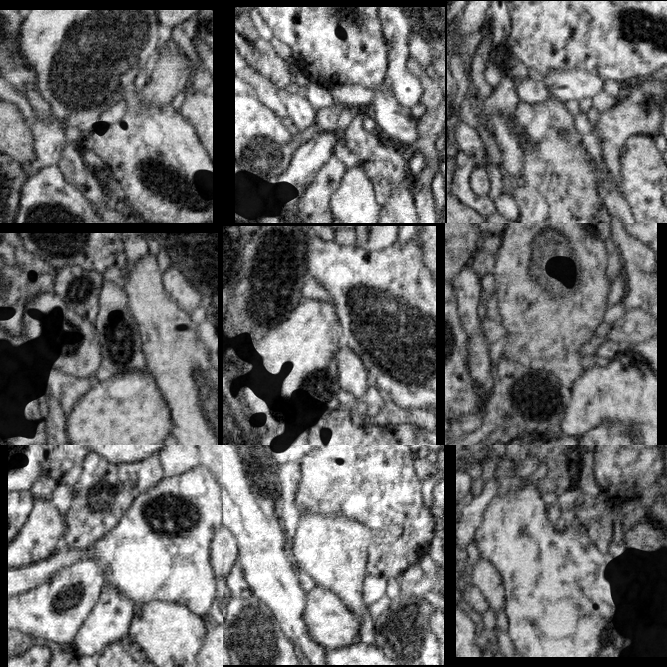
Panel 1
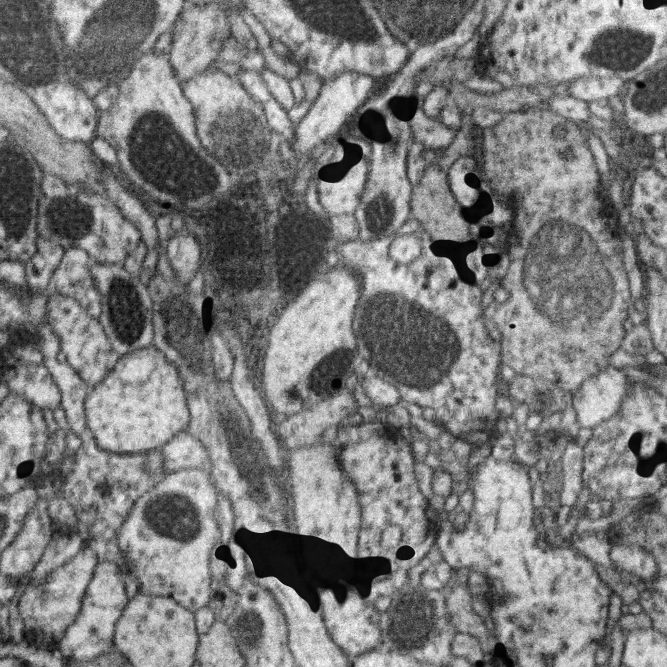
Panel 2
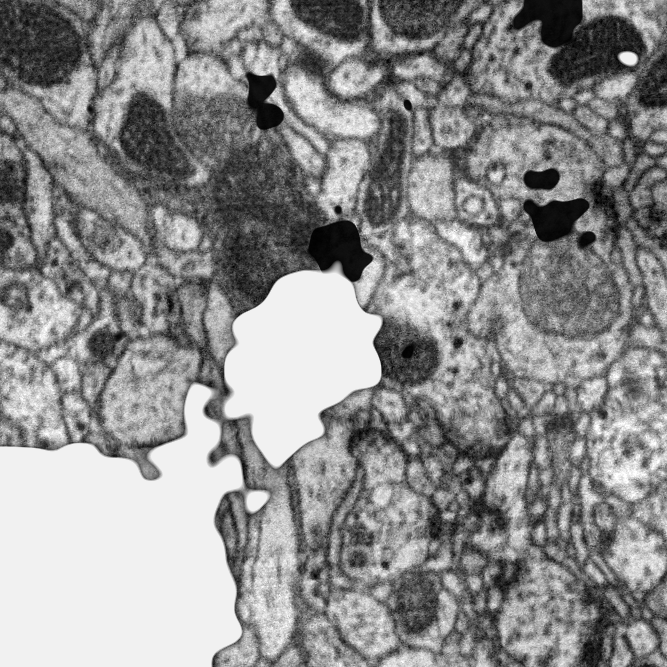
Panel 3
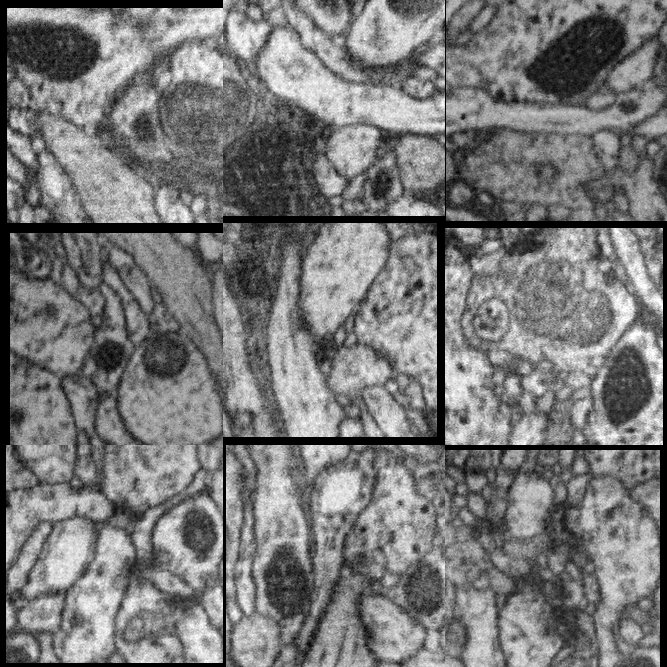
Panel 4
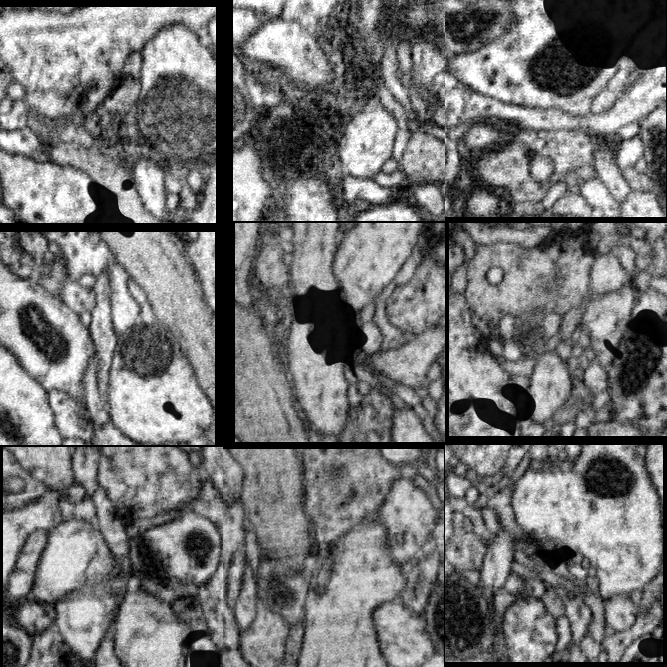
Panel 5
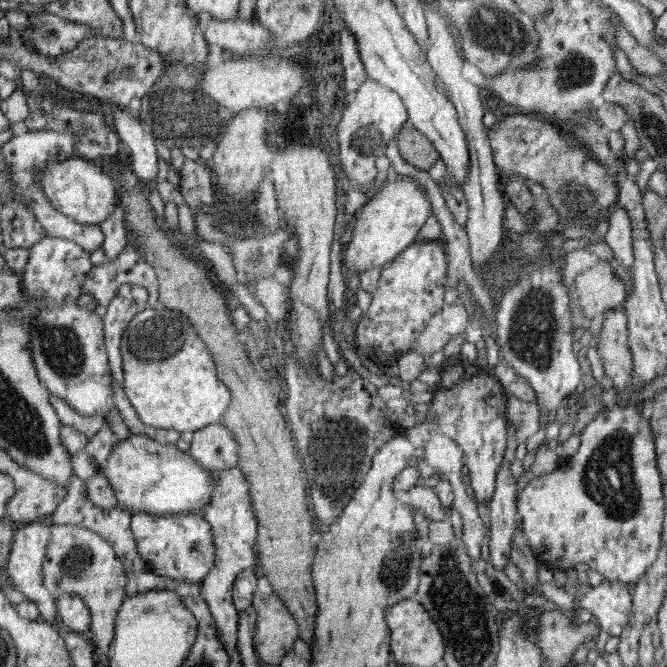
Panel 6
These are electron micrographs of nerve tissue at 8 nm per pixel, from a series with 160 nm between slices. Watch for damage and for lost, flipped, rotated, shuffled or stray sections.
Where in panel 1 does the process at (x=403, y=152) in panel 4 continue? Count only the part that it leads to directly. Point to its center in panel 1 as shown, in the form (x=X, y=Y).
(x=449, y=236)

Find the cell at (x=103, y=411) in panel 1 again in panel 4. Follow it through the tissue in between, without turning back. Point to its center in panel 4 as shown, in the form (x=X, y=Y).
(x=168, y=399)

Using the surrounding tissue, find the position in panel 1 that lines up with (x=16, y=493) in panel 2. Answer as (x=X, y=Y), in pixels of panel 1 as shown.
(x=24, y=493)

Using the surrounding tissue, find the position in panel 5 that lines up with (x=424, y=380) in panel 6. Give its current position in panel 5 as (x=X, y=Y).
(x=436, y=377)

